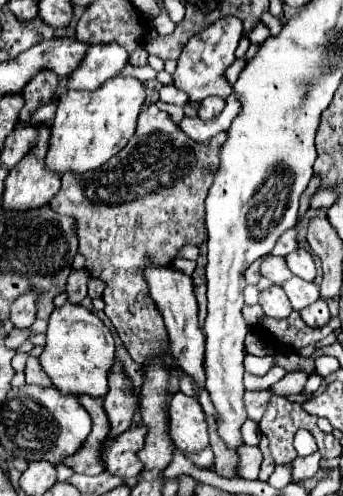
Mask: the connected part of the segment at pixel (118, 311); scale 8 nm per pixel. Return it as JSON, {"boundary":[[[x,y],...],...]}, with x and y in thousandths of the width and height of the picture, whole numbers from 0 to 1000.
{"boundary":[[[429,210],[405,230],[382,286],[324,327],[242,351],[242,359],[184,351],[184,375],[143,407],[160,427],[219,440],[230,508],[254,520],[248,532],[265,552],[312,569],[300,589],[306,633],[405,734],[469,710],[487,681],[469,629],[429,593],[417,536],[429,520],[504,528],[539,492],[586,496],[603,484],[598,395],[638,343],[638,298],[650,290],[656,266],[592,290],[569,286],[458,210]]]}

